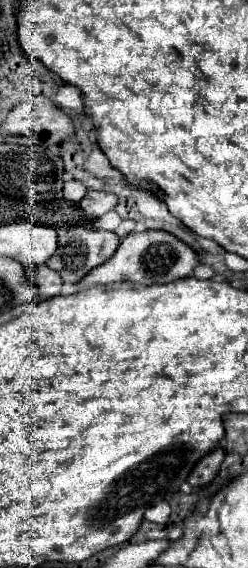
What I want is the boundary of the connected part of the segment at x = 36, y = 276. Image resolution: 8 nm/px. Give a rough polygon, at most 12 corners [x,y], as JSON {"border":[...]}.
{"border":[[46,265],[28,267],[42,297],[62,293],[62,279]]}

